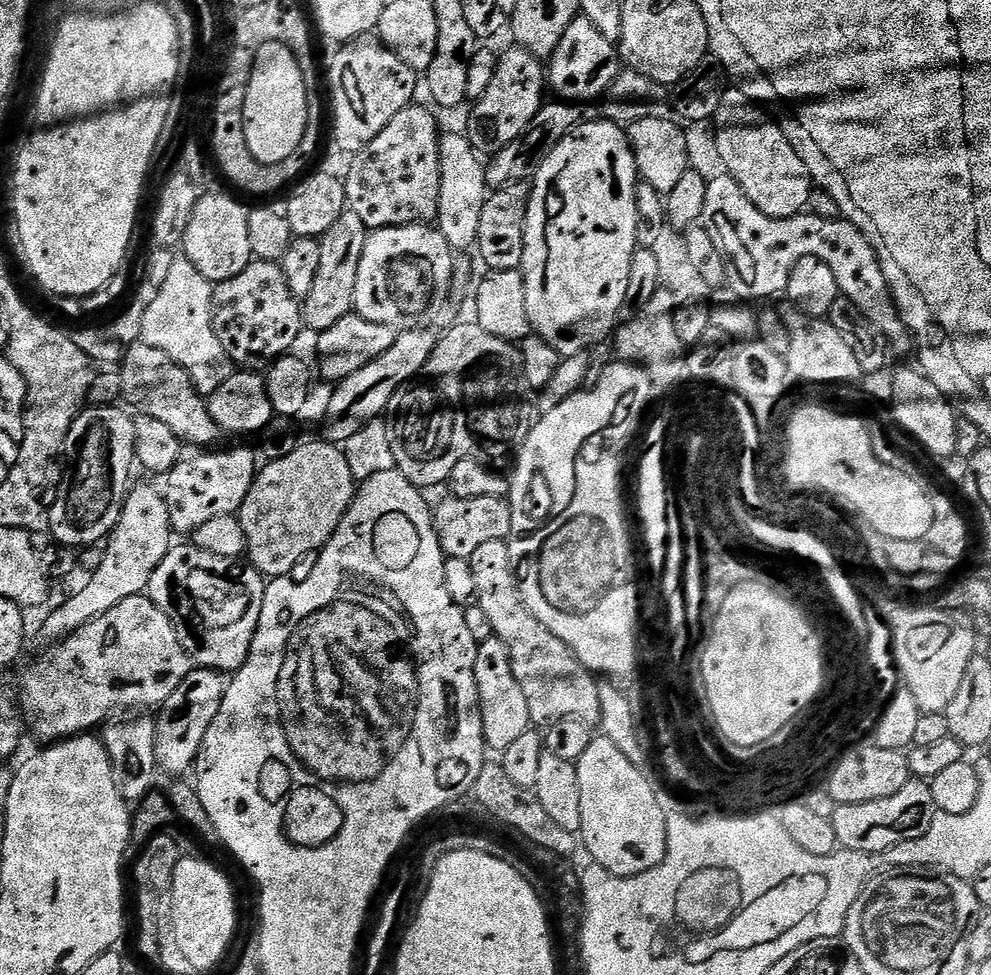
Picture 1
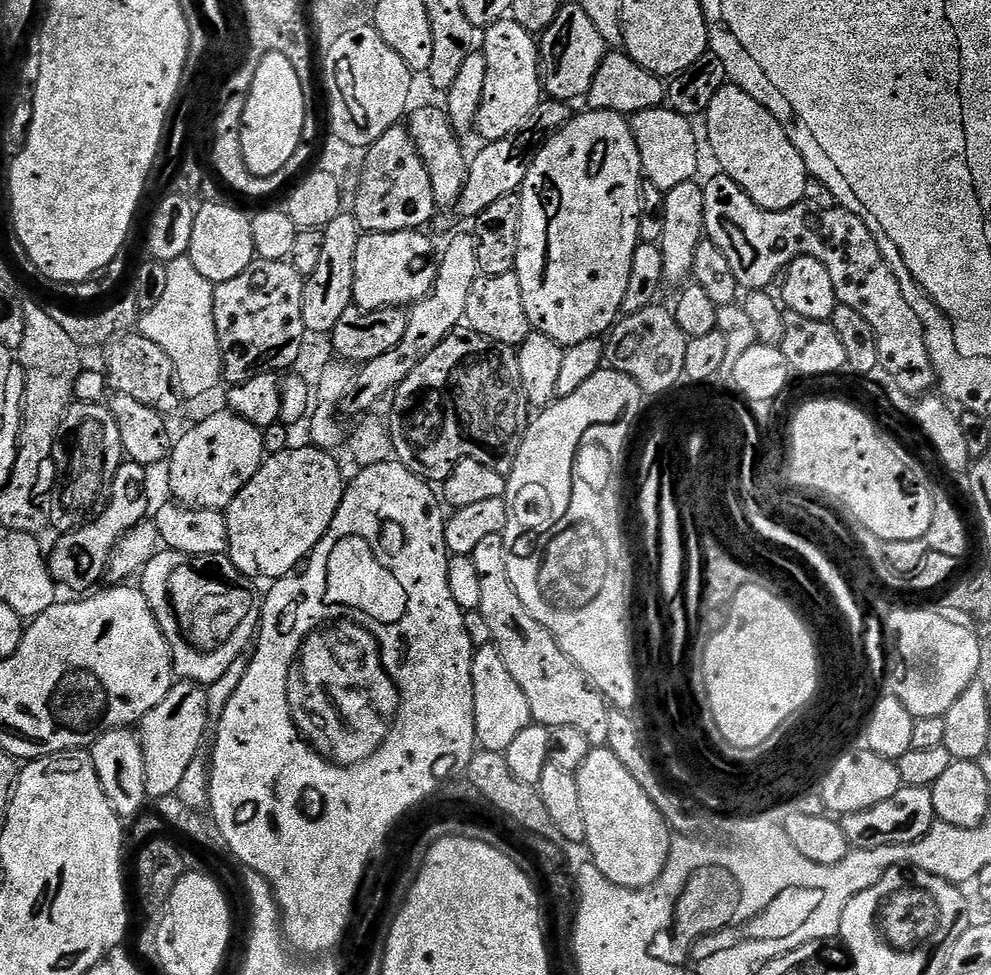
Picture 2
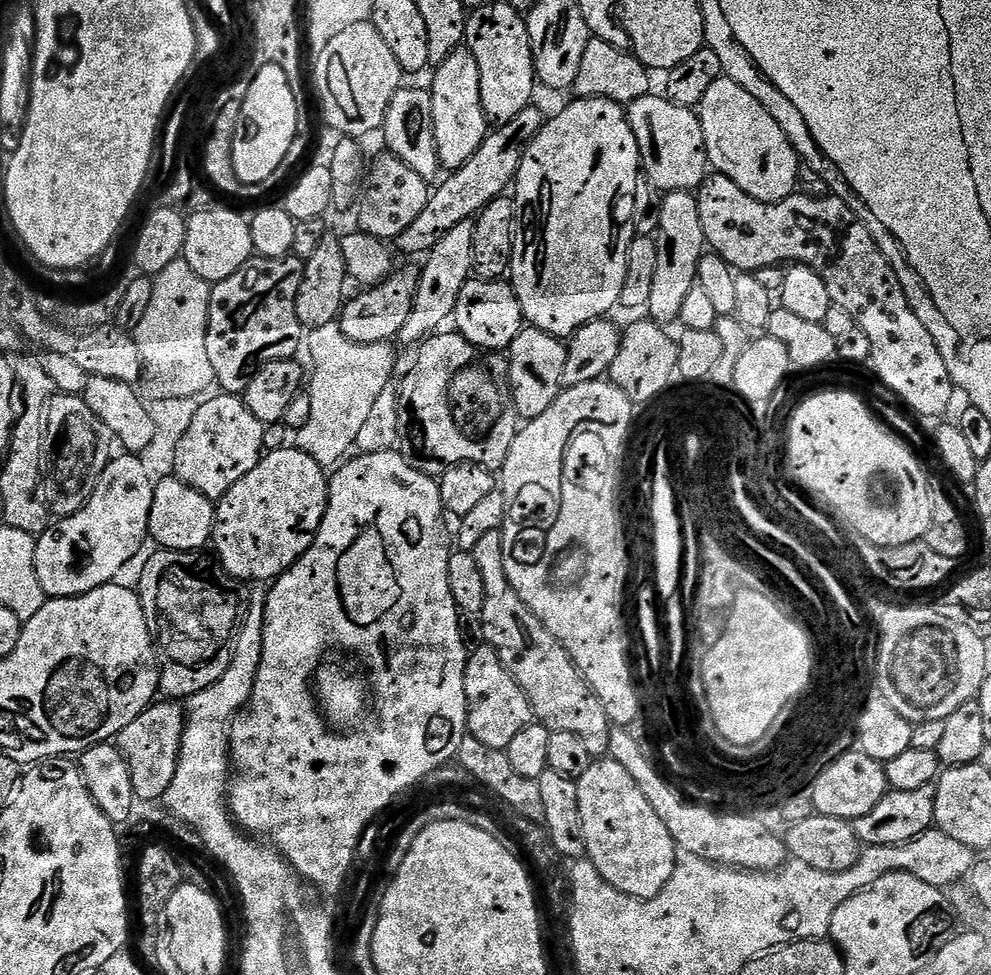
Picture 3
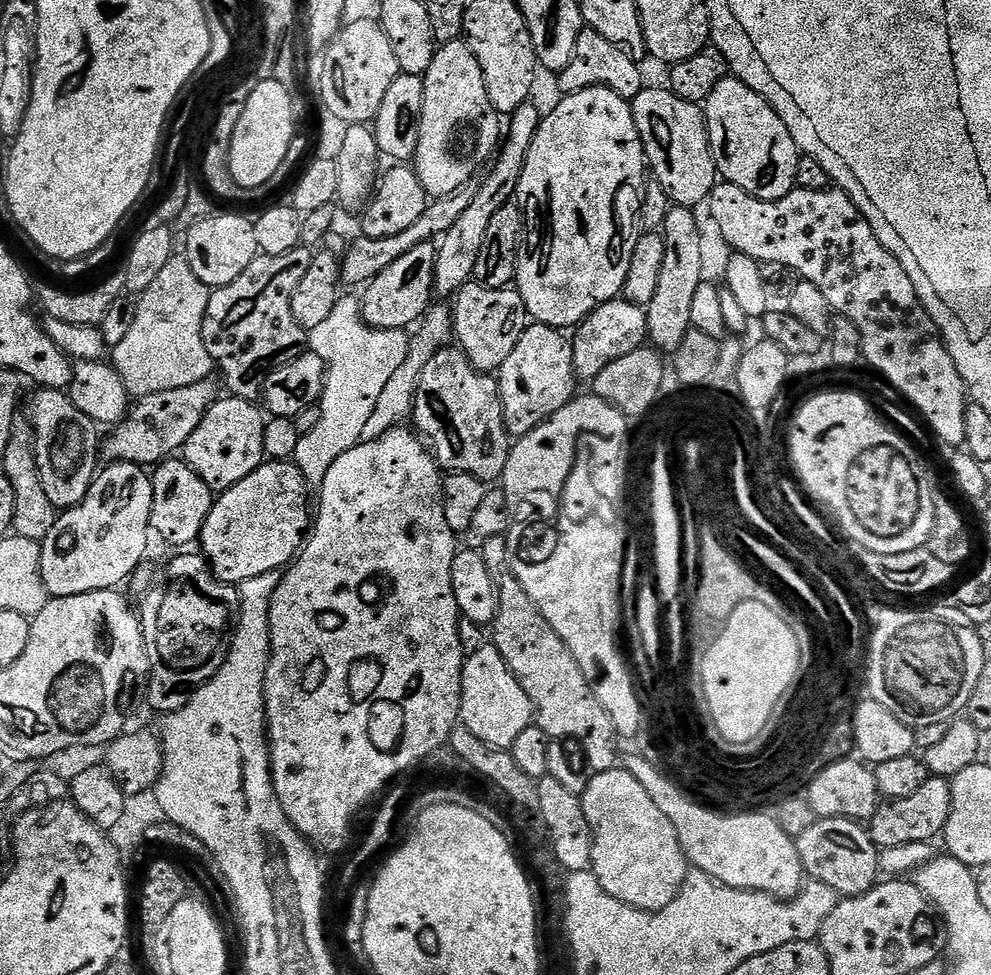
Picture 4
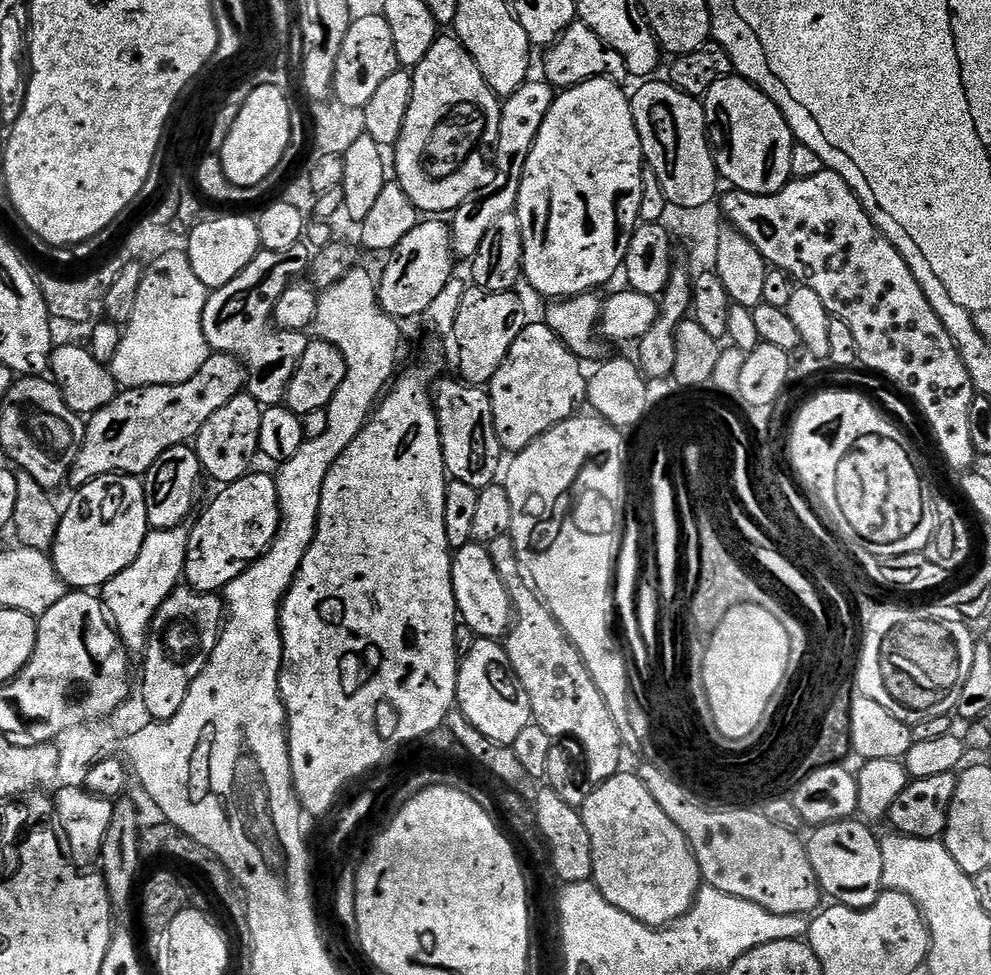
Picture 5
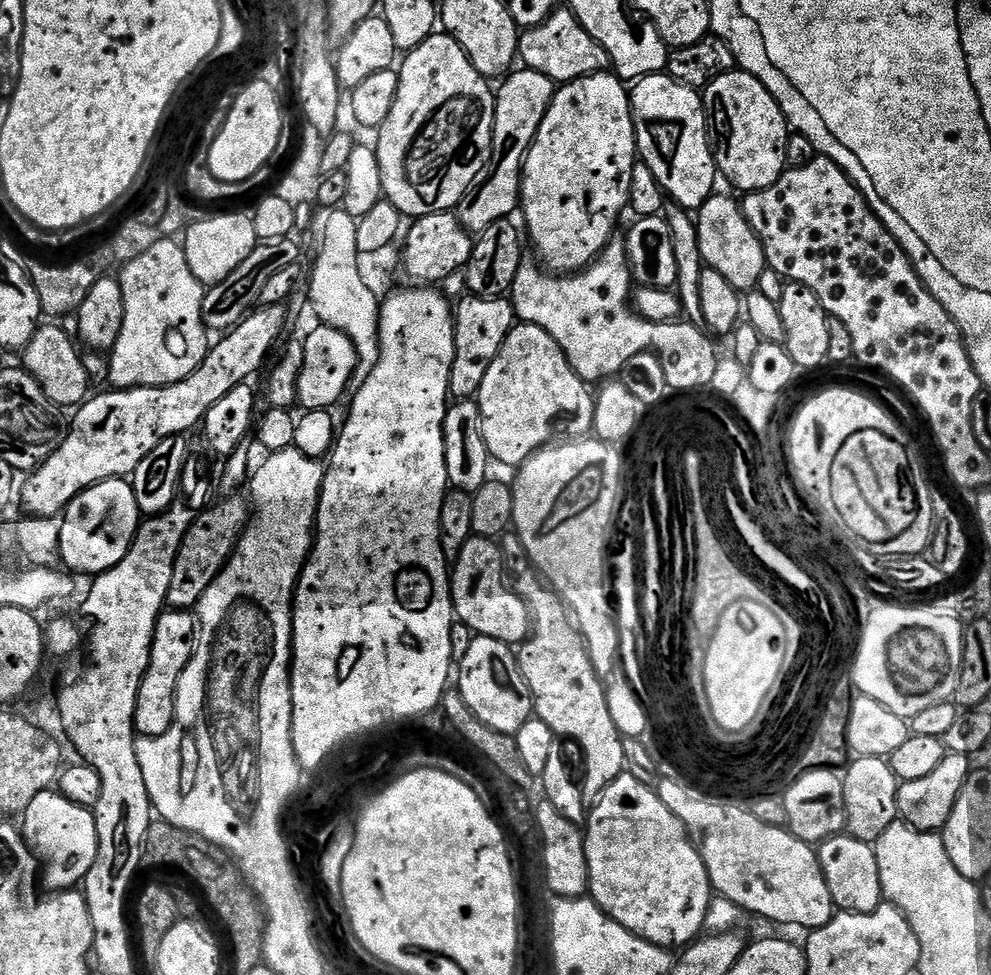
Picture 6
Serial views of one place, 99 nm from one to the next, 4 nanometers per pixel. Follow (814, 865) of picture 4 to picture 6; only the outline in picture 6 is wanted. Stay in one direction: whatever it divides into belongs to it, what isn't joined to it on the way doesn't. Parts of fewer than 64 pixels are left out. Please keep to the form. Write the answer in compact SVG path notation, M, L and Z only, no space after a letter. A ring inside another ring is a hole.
M847 834L831 836L818 845L818 855L830 898L840 912L870 914L881 907L884 900L882 878L878 874L876 849L869 841L858 840Z

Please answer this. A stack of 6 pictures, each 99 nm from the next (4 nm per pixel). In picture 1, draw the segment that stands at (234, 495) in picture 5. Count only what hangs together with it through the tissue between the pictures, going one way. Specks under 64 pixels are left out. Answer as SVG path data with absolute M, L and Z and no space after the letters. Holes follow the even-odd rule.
M323 438L312 440L309 444L297 443L294 454L286 454L286 458L267 461L257 471L250 486L250 494L246 494L246 502L242 502L238 513L244 535L247 563L257 568L265 578L284 578L295 573L292 571L299 566L300 560L319 553L325 542L336 533L342 518L348 512L348 507L356 497L357 487L358 481L351 473L349 463L346 462L343 447L329 444Z

